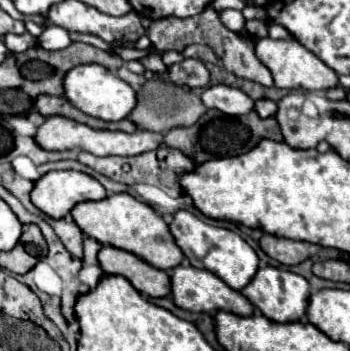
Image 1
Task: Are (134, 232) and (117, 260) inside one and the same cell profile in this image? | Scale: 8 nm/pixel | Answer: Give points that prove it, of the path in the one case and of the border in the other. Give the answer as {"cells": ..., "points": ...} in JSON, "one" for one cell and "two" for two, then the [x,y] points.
{"cells":"two","points":[[103,246],[111,245],[112,247],[129,251],[136,255],[137,258],[149,263],[149,266],[170,273]]}

